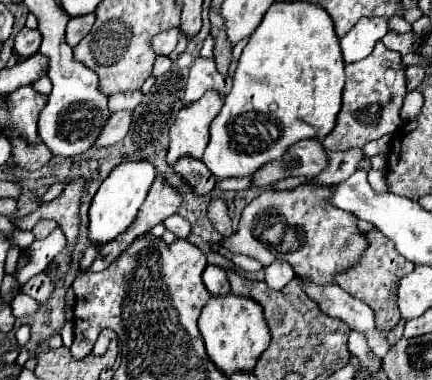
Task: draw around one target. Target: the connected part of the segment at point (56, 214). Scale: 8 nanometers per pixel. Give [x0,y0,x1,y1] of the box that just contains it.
[17,178,86,244]

